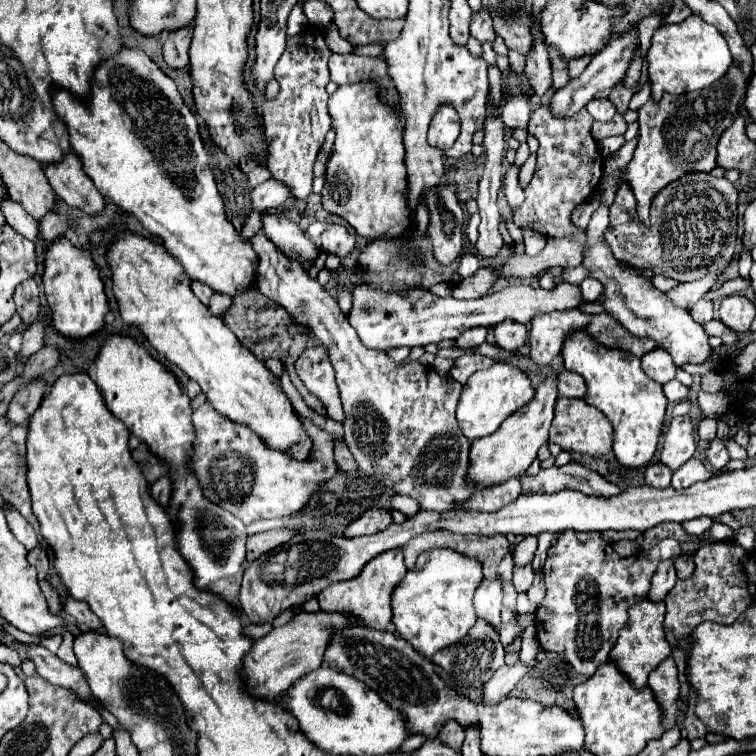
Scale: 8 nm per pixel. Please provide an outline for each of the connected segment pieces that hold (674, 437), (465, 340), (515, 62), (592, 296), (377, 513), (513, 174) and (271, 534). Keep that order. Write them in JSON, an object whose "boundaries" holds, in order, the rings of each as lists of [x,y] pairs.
{"boundaries":[[[[678,416],[668,426],[658,462],[666,464],[670,470],[676,470],[676,468],[680,468],[680,464],[684,464],[692,458],[694,450],[696,450],[694,424],[692,424],[690,416]]],[[[470,328],[468,332],[464,332],[464,336],[458,336],[454,340],[454,348],[472,350],[478,348],[484,340],[486,340],[486,328]]],[[[510,50],[508,58],[510,58],[510,68],[516,72],[516,76],[524,76],[524,56],[520,52]]],[[[587,277],[580,284],[582,295],[587,301],[595,301],[603,293],[603,285],[596,279]]],[[[368,508],[364,514],[360,514],[352,524],[346,526],[344,536],[354,538],[354,536],[370,536],[376,532],[382,532],[388,524],[392,522],[392,516],[388,510],[380,508]]],[[[511,165],[506,173],[503,192],[510,206],[519,208],[525,199],[525,193],[518,182],[519,168]]],[[[276,528],[276,530],[268,530],[268,532],[260,532],[260,534],[248,536],[246,560],[254,562],[262,554],[286,544],[292,536],[296,536],[296,530],[288,530],[288,528]]]]}

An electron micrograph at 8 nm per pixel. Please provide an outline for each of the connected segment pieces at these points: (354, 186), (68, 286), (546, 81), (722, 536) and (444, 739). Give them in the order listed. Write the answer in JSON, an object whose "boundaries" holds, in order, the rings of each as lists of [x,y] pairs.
{"boundaries":[[[[372,82],[340,86],[328,100],[328,110],[332,116],[332,128],[336,132],[336,142],[326,164],[324,188],[322,188],[322,206],[328,212],[334,212],[356,230],[356,234],[374,240],[382,236],[398,236],[408,228],[410,210],[406,206],[406,168],[404,168],[404,144],[402,144],[402,124],[396,108],[392,108],[382,98],[382,88],[376,88]]],[[[68,238],[54,240],[46,250],[44,260],[44,294],[48,300],[52,324],[56,332],[66,340],[86,340],[96,336],[104,328],[104,316],[108,314],[108,298],[104,294],[104,284],[100,280],[100,270],[92,262],[86,248],[76,248]]],[[[538,34],[532,56],[528,56],[528,60],[526,60],[526,78],[528,78],[534,94],[538,94],[538,96],[544,96],[546,90],[552,86],[548,50],[546,50],[544,38],[540,34]]],[[[714,522],[714,524],[712,524],[712,528],[706,532],[706,536],[714,538],[714,540],[726,540],[726,538],[732,538],[732,536],[734,536],[734,532],[732,532],[732,528],[728,528],[728,526],[724,526],[724,524]]],[[[448,722],[440,734],[438,734],[438,740],[450,748],[456,748],[456,752],[460,752],[462,748],[462,742],[464,742],[464,730],[456,724],[456,722]]]]}

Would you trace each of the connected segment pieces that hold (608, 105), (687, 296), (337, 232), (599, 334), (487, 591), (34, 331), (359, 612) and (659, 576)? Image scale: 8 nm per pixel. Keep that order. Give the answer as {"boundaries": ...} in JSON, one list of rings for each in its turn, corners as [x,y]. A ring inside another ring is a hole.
{"boundaries":[[[[594,98],[592,102],[588,102],[586,110],[594,120],[600,120],[600,122],[608,122],[616,116],[616,108],[608,98]]],[[[710,272],[710,274],[706,274],[706,276],[700,278],[700,280],[682,282],[682,284],[678,284],[676,288],[668,290],[666,296],[668,296],[668,300],[672,300],[672,304],[678,304],[678,308],[690,310],[708,290],[712,290],[712,288],[720,282],[722,274],[724,274],[724,272]]],[[[328,224],[320,236],[320,246],[330,254],[346,258],[356,246],[356,236],[342,224]]],[[[596,314],[592,322],[586,328],[592,332],[592,336],[610,348],[622,348],[626,352],[632,352],[634,356],[642,356],[644,352],[650,352],[656,348],[654,340],[648,338],[636,338],[632,336],[614,316],[610,314]]],[[[498,578],[494,580],[482,580],[474,594],[474,608],[476,616],[482,620],[488,620],[496,630],[500,630],[500,608],[502,608],[502,582]]],[[[34,322],[30,328],[24,330],[24,342],[22,342],[22,356],[32,356],[36,350],[40,350],[44,346],[44,330],[46,330],[46,322]]],[[[400,548],[388,550],[376,556],[374,560],[370,560],[360,572],[360,576],[340,584],[330,584],[324,592],[320,592],[318,594],[320,608],[324,612],[344,612],[346,616],[352,616],[352,620],[384,630],[392,620],[392,606],[390,606],[392,588],[404,578],[404,574],[406,574],[406,566],[402,560],[402,550]]],[[[664,560],[658,564],[658,570],[652,576],[652,588],[648,592],[646,598],[650,598],[652,602],[660,602],[666,598],[666,594],[670,592],[670,588],[676,584],[676,570],[672,566],[674,560]]]]}

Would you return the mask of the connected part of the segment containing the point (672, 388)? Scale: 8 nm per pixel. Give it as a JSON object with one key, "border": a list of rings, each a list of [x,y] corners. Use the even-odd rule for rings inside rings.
{"border":[[[670,380],[668,384],[664,384],[664,394],[666,394],[668,402],[674,402],[674,404],[678,404],[678,402],[684,402],[684,400],[688,400],[688,394],[690,394],[690,390],[688,390],[686,386],[682,386],[678,380]]]}

